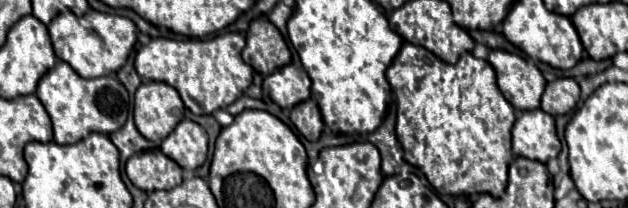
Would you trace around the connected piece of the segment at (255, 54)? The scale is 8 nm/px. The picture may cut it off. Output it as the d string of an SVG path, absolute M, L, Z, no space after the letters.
M257 18L247 30L243 60L251 64L259 74L267 76L273 70L287 66L291 62L291 52L281 32L267 18Z

